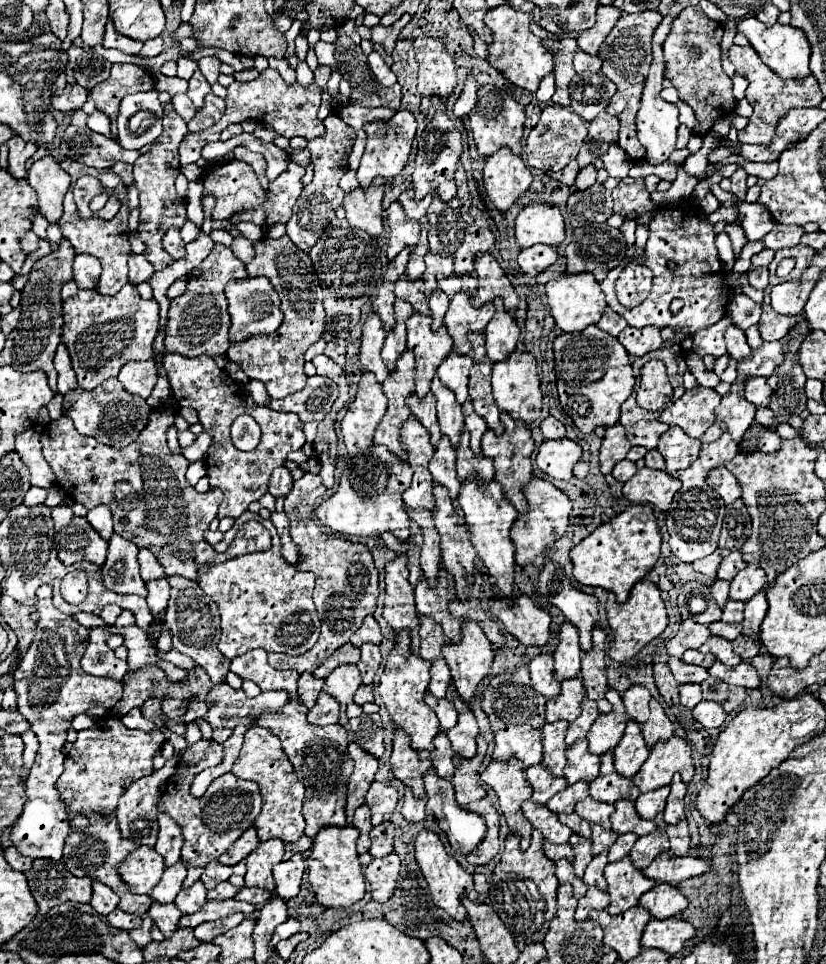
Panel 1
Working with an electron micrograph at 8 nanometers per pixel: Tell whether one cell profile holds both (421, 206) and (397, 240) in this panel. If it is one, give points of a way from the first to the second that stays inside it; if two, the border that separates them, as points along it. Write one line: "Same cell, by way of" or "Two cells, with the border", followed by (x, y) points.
Two cells, with the border (398, 200), (399, 203), (403, 206), (403, 209), (406, 211), (407, 217), (409, 219), (419, 221)

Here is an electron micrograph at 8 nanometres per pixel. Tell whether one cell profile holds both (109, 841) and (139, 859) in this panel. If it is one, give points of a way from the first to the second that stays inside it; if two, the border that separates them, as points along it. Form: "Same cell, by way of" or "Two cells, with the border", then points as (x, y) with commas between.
Two cells, with the border (138, 846), (121, 861), (120, 867), (117, 867), (117, 873), (120, 875), (121, 881), (127, 884), (129, 891), (132, 891), (134, 894), (149, 894)

